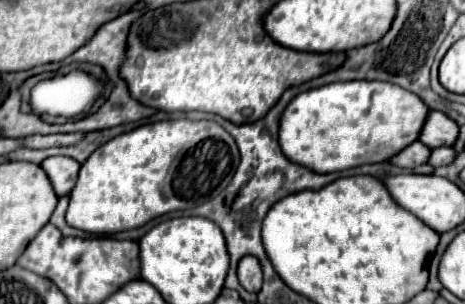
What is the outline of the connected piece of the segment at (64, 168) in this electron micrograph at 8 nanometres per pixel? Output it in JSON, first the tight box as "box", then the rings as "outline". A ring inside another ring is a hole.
{"box":[41,157,81,197],"outline":[[[49,157],[41,163],[41,167],[47,173],[47,177],[51,179],[55,193],[61,197],[73,189],[81,165],[75,163],[75,159],[71,159],[71,157]]]}

